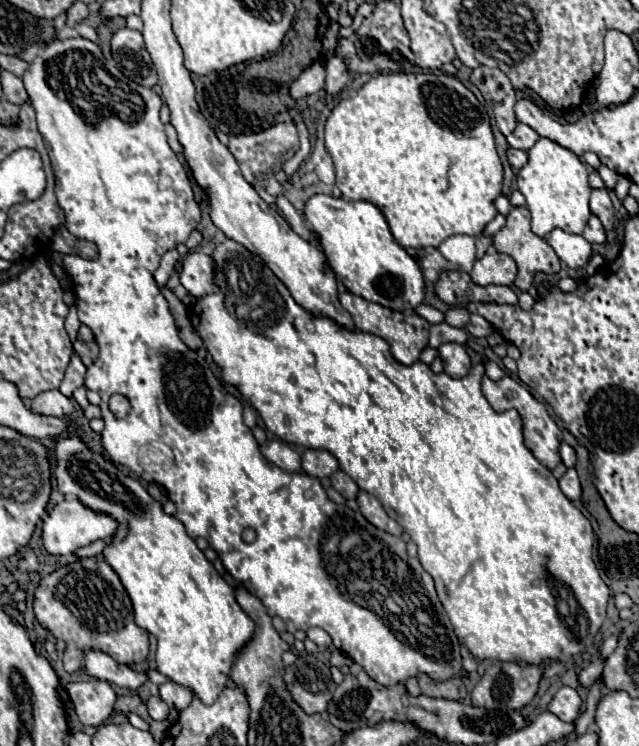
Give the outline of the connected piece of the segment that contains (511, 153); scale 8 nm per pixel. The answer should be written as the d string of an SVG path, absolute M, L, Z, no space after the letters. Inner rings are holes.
M510 148L508 150L508 162L514 166L514 168L522 168L526 162L528 162L528 154L524 150L514 150Z

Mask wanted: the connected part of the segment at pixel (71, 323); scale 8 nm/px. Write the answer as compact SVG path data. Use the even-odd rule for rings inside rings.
M74 300L74 304L70 306L70 314L66 316L64 324L71 342L74 342L74 338L76 338L78 334L78 328L80 328L80 320L78 320L78 316L76 316L76 310L78 310L78 302Z

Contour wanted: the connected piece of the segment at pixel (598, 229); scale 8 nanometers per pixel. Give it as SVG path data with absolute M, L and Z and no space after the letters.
M592 216L584 228L584 234L582 234L590 244L606 244L606 232L604 232L604 226L600 224L600 220L596 216Z

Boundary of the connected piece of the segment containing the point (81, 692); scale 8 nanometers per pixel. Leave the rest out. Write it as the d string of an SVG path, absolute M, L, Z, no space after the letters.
M88 680L68 684L68 694L76 706L76 714L86 726L100 726L116 704L116 692L108 682Z

